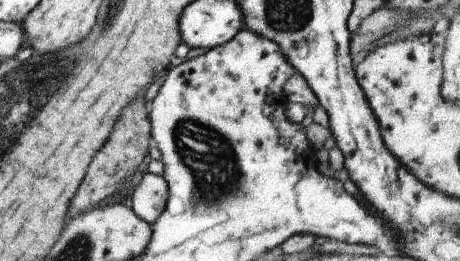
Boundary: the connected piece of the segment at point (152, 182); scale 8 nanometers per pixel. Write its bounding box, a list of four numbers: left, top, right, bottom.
[132,172,168,225]

